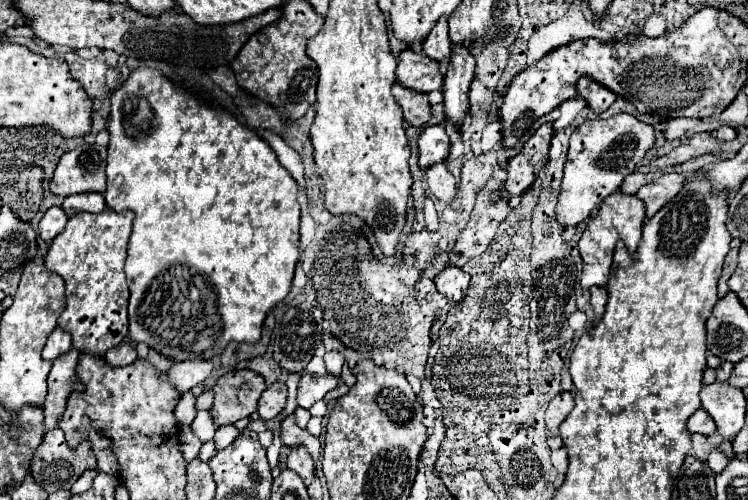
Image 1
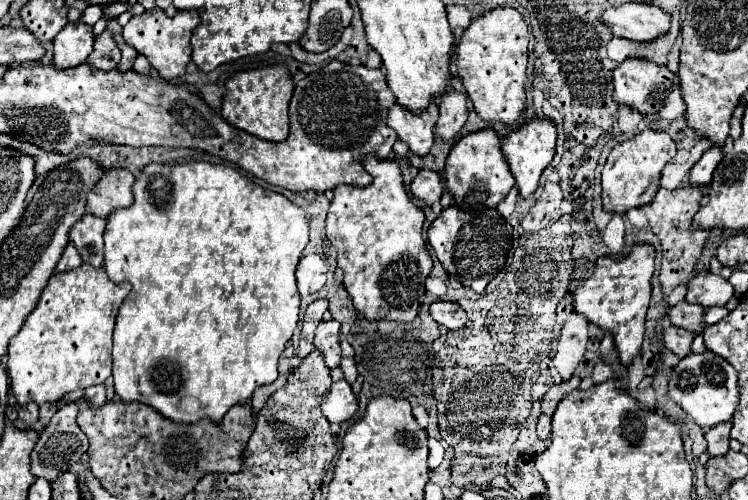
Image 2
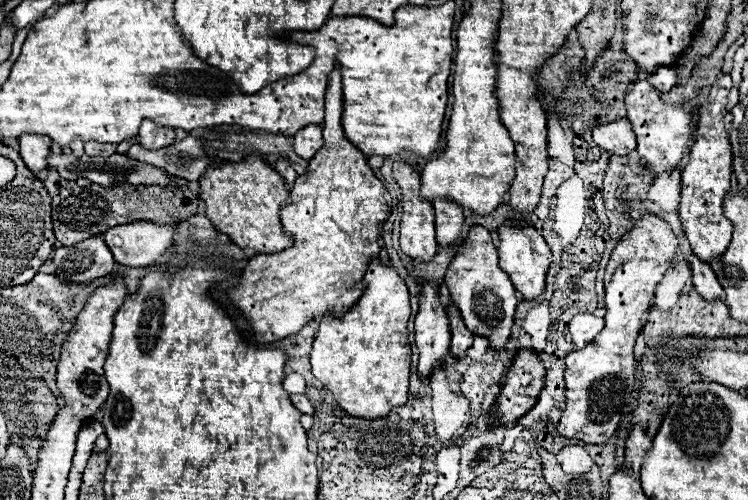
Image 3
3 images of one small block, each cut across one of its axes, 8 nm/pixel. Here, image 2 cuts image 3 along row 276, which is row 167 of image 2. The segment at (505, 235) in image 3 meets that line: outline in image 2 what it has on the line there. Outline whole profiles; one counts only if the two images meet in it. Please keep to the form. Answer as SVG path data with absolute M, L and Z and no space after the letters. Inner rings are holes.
M532 118L524 124L520 124L510 136L502 140L502 152L508 160L510 172L516 180L516 186L520 190L522 198L528 198L538 188L538 178L542 170L552 162L554 158L554 146L556 146L556 126L550 118Z

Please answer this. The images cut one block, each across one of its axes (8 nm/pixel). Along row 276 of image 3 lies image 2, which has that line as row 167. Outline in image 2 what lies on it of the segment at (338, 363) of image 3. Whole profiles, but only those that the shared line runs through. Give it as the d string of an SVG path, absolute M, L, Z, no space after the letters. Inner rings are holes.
M364 156L364 168L374 178L364 188L336 186L326 218L326 238L336 250L338 268L344 272L344 288L354 308L368 320L410 322L418 316L424 298L424 282L432 270L432 258L422 238L424 212L404 190L400 162Z

